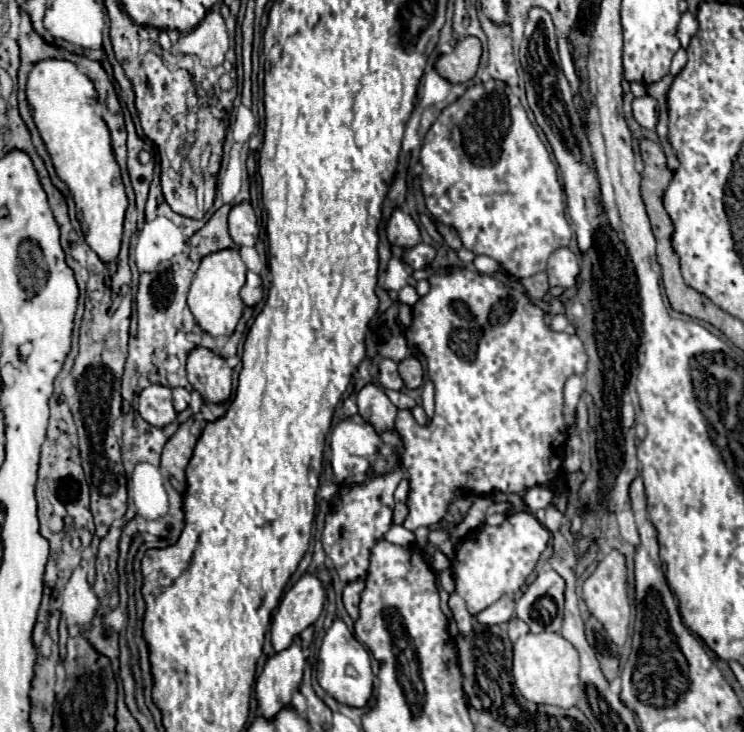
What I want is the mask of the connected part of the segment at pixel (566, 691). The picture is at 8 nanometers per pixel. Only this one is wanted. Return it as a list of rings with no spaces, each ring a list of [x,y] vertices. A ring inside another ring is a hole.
[[[527,633],[513,645],[513,681],[521,695],[537,705],[573,707],[579,699],[579,653],[559,633]]]

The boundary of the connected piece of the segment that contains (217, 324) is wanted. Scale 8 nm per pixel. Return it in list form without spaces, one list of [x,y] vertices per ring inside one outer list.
[[[233,249],[217,251],[217,253],[203,257],[203,261],[195,273],[195,279],[191,283],[187,305],[189,305],[189,311],[193,313],[197,325],[211,337],[233,335],[233,331],[243,315],[243,309],[245,309],[245,305],[239,297],[239,291],[245,285],[245,273],[247,273],[247,267],[243,265],[239,253]]]

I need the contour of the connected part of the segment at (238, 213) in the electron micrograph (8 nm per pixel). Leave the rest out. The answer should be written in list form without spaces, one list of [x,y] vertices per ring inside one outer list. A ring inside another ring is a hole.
[[[241,203],[231,209],[229,235],[237,247],[255,247],[259,239],[259,227],[249,203]]]

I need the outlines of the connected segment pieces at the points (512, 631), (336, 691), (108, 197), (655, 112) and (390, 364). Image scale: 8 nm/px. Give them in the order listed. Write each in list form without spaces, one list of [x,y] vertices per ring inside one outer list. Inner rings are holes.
[[[513,617],[513,619],[509,621],[509,625],[507,625],[507,631],[509,631],[509,639],[511,639],[511,641],[515,641],[519,635],[527,633],[527,631],[529,631],[529,627],[527,627],[527,623],[525,623],[525,621],[521,621],[521,619]]]
[[[339,617],[333,621],[333,625],[327,629],[327,633],[323,637],[323,643],[321,643],[321,649],[319,649],[317,681],[339,703],[345,703],[345,705],[351,705],[351,707],[363,707],[371,697],[373,671],[371,671],[369,653],[353,637],[353,633],[347,629],[347,625]]]
[[[43,59],[29,73],[27,99],[33,109],[37,129],[39,129],[39,133],[47,145],[47,151],[51,155],[53,167],[73,193],[73,199],[77,205],[77,215],[85,229],[85,241],[99,255],[99,259],[113,261],[121,249],[123,217],[129,207],[129,201],[125,195],[125,185],[123,185],[123,179],[121,179],[121,173],[117,167],[117,159],[113,155],[109,127],[105,127],[105,121],[95,111],[97,89],[93,87],[93,81],[85,73],[81,73],[75,63],[71,63],[67,59]]]
[[[649,95],[645,97],[635,97],[633,99],[633,117],[637,119],[637,123],[641,127],[647,127],[647,129],[655,129],[657,125],[657,119],[659,119],[659,107],[657,107],[657,101]]]
[[[383,359],[379,365],[379,383],[385,389],[393,389],[393,391],[401,391],[405,387],[399,371],[397,371],[397,363],[391,359]]]

